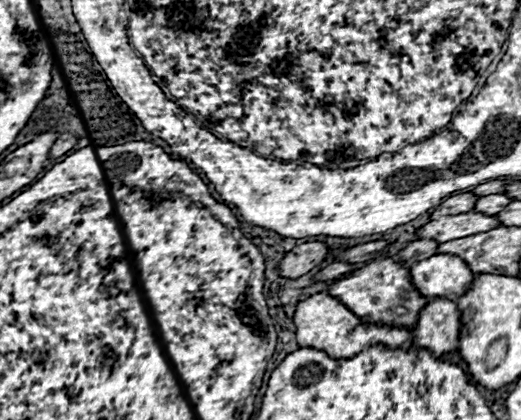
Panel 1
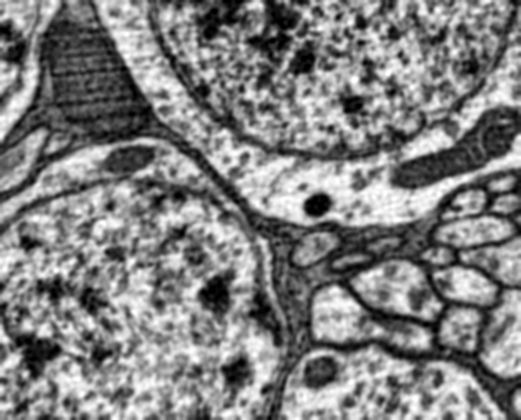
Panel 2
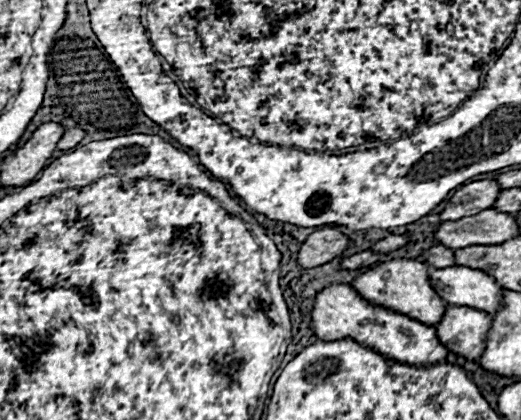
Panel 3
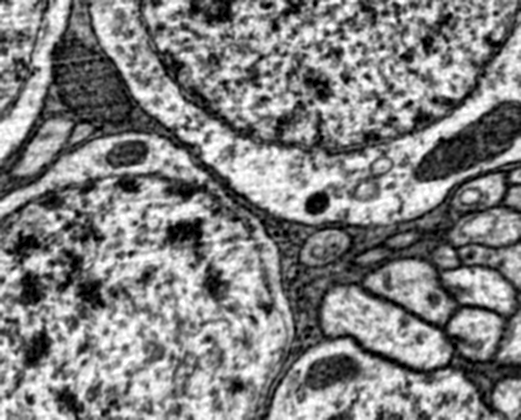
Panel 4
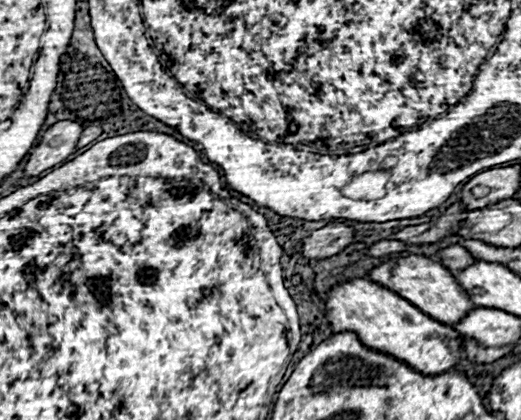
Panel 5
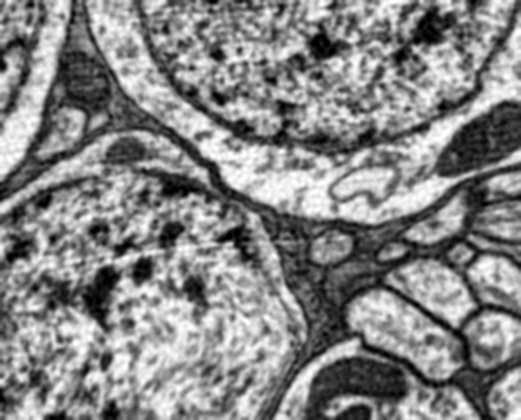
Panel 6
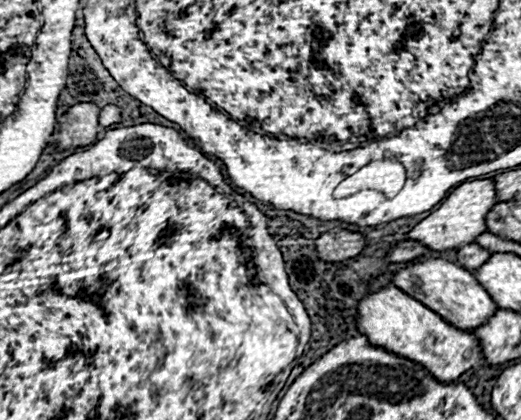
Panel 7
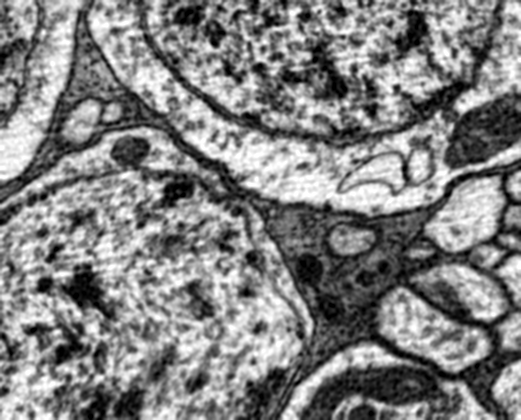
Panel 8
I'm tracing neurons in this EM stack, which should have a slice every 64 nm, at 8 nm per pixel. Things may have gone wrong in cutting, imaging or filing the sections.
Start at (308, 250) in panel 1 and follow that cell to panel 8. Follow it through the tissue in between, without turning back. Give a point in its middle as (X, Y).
(345, 241)

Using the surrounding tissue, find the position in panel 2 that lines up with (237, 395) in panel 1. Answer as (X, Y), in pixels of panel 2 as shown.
(256, 400)

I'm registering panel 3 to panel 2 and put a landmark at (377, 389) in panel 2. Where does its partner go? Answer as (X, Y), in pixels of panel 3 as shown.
(372, 388)

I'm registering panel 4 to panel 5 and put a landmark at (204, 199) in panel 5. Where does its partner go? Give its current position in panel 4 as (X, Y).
(199, 199)

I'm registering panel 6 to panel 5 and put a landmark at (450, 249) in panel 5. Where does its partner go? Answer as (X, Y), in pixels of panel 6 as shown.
(444, 246)

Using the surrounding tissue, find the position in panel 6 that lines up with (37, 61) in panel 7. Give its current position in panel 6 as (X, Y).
(35, 53)

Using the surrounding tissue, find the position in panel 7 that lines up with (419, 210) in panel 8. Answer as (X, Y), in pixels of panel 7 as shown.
(418, 211)

